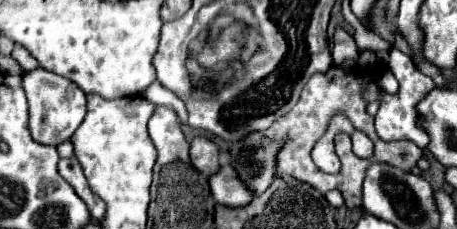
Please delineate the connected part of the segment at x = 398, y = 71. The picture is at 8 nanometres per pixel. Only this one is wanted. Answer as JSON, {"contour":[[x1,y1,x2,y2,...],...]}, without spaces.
{"contour":[[392,48,392,66,390,66,390,72,400,82,400,92,396,96,392,96,392,94,380,94,378,86,374,82,368,84,368,90,366,90,366,100,368,102,372,102,376,98,382,98,382,106,380,106,380,110,376,114,376,132,378,132,378,136,382,140,402,140,402,138,406,138,406,140,412,140,420,148,426,150,428,144,430,144,430,136,426,134,424,128,418,126,418,114,416,114,418,112,416,110,418,104,416,102,422,100,430,90,434,90,436,84,434,84,432,78,428,78,424,74,418,74,418,70,414,70,414,64,412,64,410,56,404,54,404,52,400,52,398,48]]}

